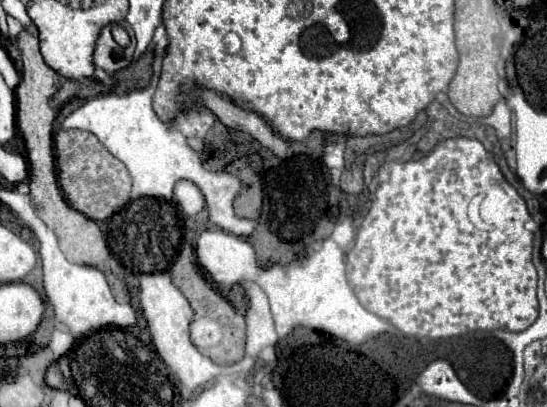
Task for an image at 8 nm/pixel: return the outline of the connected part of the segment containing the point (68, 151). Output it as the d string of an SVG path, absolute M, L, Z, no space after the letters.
M61 129L55 135L57 177L61 189L73 209L83 213L91 221L103 221L115 215L131 201L131 177L125 165L111 157L105 145L89 131Z

